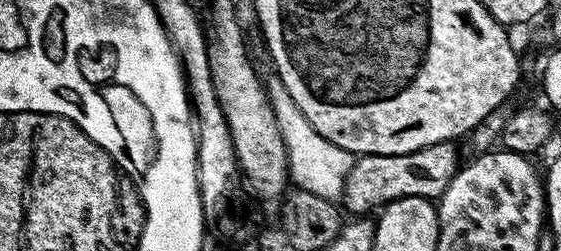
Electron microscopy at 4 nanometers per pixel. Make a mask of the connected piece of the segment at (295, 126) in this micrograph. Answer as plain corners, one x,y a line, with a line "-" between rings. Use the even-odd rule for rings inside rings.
276,74
265,77
264,87
274,107
274,117
280,126
280,134
286,143
288,166
290,167
290,180
294,188
308,190
308,194
320,194
320,198
337,201
342,195
348,174
352,170
356,156
348,150
340,150
340,146
332,146
328,138
316,134
312,122
300,114
300,106
292,102
292,94
284,90
284,82

